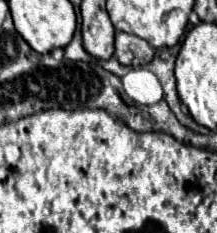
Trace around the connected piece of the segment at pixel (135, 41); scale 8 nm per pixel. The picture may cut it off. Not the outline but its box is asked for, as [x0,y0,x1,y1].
[115,32,155,68]

